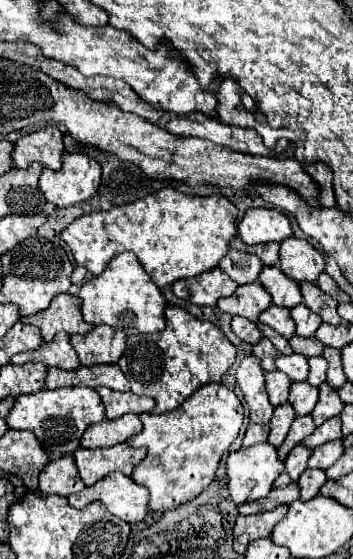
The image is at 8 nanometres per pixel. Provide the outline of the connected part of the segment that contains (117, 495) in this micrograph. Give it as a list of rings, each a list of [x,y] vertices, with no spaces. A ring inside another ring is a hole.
[[[112,472],[104,480],[98,480],[94,486],[88,486],[68,498],[74,508],[84,508],[94,500],[100,500],[110,514],[128,524],[142,522],[150,512],[150,492],[146,492],[146,488],[140,484],[134,484],[134,480],[122,472]]]

